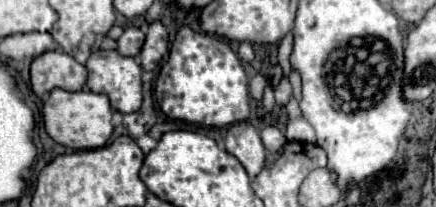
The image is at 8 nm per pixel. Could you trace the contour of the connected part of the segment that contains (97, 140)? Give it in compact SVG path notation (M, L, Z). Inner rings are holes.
M55 88L45 98L45 106L43 106L43 120L45 120L47 134L57 144L63 144L73 150L89 150L89 148L105 146L113 132L111 116L113 116L113 110L107 96L91 92L91 90L67 92L67 90Z

